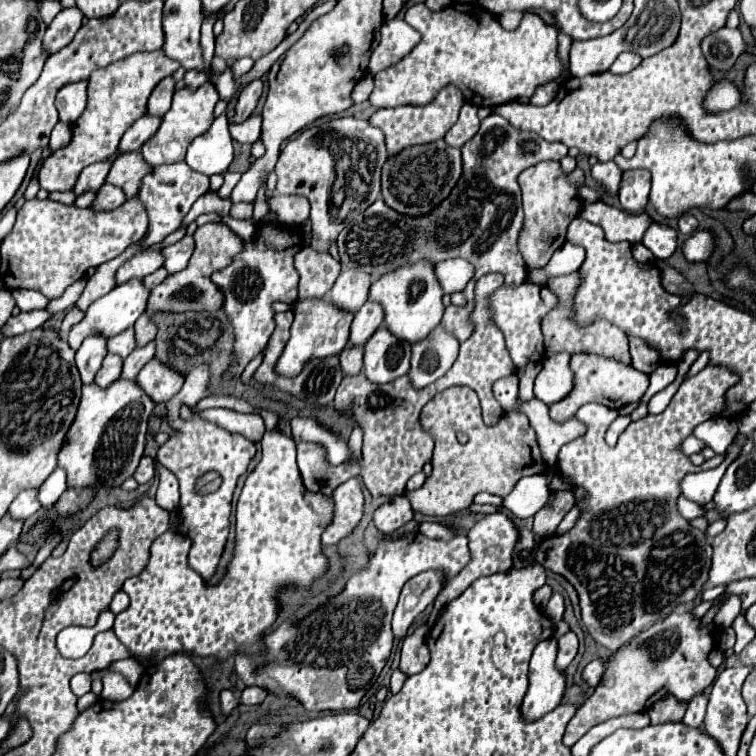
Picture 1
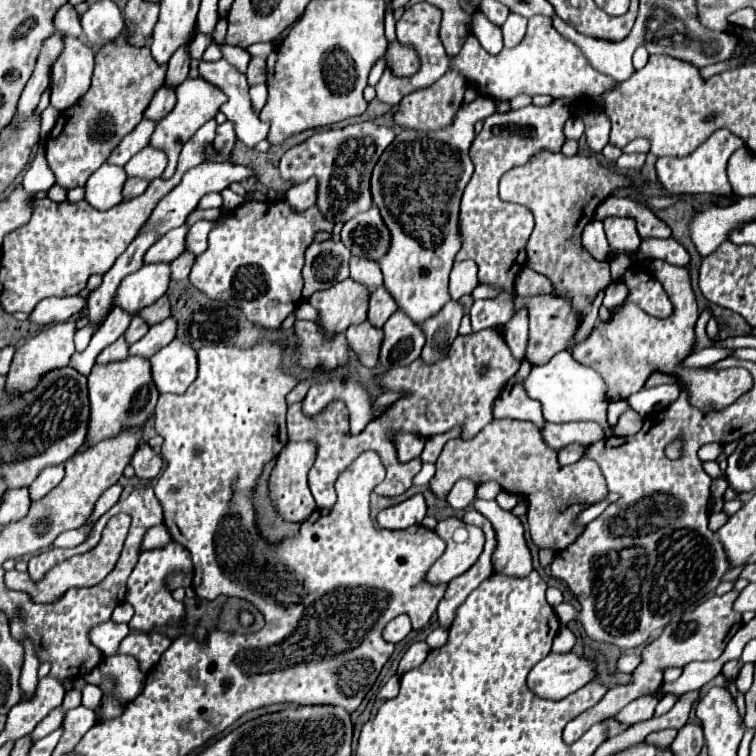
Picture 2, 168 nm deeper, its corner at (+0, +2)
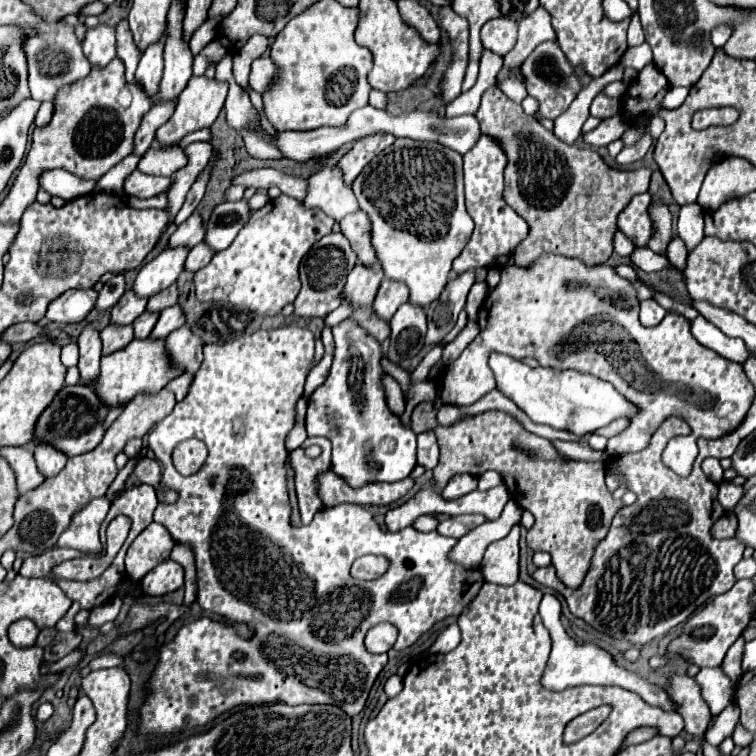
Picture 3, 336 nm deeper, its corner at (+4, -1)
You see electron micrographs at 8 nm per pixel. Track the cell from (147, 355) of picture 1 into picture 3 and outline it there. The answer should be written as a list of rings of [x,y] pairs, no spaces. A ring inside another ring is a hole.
[[[174,304],[174,306],[166,308],[164,312],[160,312],[160,318],[158,318],[158,322],[156,322],[156,326],[154,326],[154,330],[150,332],[148,338],[164,340],[170,332],[180,328],[182,324],[184,324],[184,312],[178,304]]]

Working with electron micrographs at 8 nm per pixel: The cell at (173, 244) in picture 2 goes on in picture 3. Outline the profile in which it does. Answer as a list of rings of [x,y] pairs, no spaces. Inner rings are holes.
[[[192,214],[184,224],[180,224],[170,240],[168,240],[168,248],[178,248],[178,246],[196,246],[204,240],[204,222],[198,214]]]

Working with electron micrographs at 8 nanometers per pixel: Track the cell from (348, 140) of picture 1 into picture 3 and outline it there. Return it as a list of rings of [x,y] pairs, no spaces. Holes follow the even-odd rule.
[[[372,134],[372,136],[364,136],[360,140],[354,142],[352,150],[346,152],[338,162],[336,168],[342,170],[342,180],[346,186],[352,186],[352,182],[356,180],[356,176],[362,172],[362,168],[374,158],[378,156],[384,148],[388,148],[396,138],[392,134]]]

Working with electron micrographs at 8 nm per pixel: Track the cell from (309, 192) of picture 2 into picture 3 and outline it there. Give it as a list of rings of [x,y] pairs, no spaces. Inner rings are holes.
[[[324,168],[308,178],[306,196],[302,200],[306,208],[320,208],[340,224],[346,214],[358,212],[356,196],[342,184],[342,174],[336,168]]]

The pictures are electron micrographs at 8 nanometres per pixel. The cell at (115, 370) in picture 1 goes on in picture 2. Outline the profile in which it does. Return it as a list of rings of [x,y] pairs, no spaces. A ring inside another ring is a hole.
[[[120,337],[118,341],[114,341],[110,347],[106,347],[100,357],[98,357],[98,363],[112,363],[112,361],[120,361],[128,357],[128,343],[124,337]]]

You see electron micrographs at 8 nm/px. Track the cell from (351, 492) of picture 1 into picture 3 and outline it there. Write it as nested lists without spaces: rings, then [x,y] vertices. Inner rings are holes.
[[[296,324],[274,328],[274,330],[258,330],[250,336],[240,336],[234,342],[228,342],[228,344],[206,344],[203,348],[203,354],[204,362],[202,362],[200,370],[196,372],[196,378],[190,386],[188,396],[184,400],[176,402],[176,408],[166,418],[162,418],[148,434],[150,450],[156,454],[156,460],[160,460],[164,464],[160,488],[164,492],[174,490],[178,494],[178,500],[172,502],[172,504],[158,502],[158,506],[154,510],[154,520],[160,522],[162,526],[166,526],[166,530],[170,532],[170,536],[178,544],[190,544],[192,546],[192,552],[194,552],[194,558],[196,558],[196,584],[198,584],[196,600],[198,600],[198,604],[202,608],[210,610],[210,612],[224,616],[228,622],[246,622],[250,628],[254,628],[254,638],[252,640],[238,638],[236,632],[230,628],[230,624],[216,624],[214,628],[208,628],[208,630],[204,630],[204,626],[198,626],[198,628],[196,626],[184,626],[182,632],[178,632],[172,642],[162,646],[158,664],[156,664],[150,680],[146,682],[146,688],[144,688],[146,696],[144,696],[144,704],[142,704],[142,722],[140,722],[140,728],[138,728],[138,740],[146,740],[148,736],[162,738],[162,736],[178,734],[178,732],[184,732],[184,730],[190,730],[190,728],[206,726],[214,718],[218,718],[220,714],[224,714],[224,712],[228,712],[236,706],[262,706],[262,704],[276,704],[276,702],[284,702],[284,704],[290,704],[290,706],[334,704],[334,706],[342,708],[348,716],[356,716],[364,708],[364,702],[368,698],[368,692],[370,692],[376,676],[386,666],[386,654],[368,654],[366,652],[366,648],[364,648],[366,630],[370,630],[372,626],[376,626],[380,622],[394,624],[398,628],[398,650],[404,650],[406,646],[414,644],[424,632],[428,632],[438,620],[444,620],[446,616],[458,616],[464,610],[464,606],[468,606],[472,602],[472,598],[478,594],[484,578],[482,578],[478,568],[466,570],[466,568],[452,564],[448,560],[448,550],[456,544],[456,540],[440,536],[438,532],[418,532],[412,526],[404,528],[400,532],[380,530],[380,526],[370,516],[370,512],[360,504],[344,502],[344,504],[320,510],[308,526],[300,526],[300,528],[290,526],[290,510],[288,510],[288,496],[286,496],[288,488],[286,488],[286,470],[284,470],[286,460],[288,460],[288,452],[286,452],[284,440],[294,426],[294,422],[292,422],[294,420],[294,404],[304,392],[304,380],[306,380],[306,374],[308,374],[308,370],[312,366],[312,358],[314,358],[314,334],[310,330],[300,328]],[[188,438],[202,440],[208,446],[208,458],[206,458],[204,466],[198,470],[198,474],[182,476],[182,474],[178,474],[178,470],[172,464],[172,452],[182,440],[188,440]],[[364,554],[386,556],[390,560],[388,572],[380,578],[376,578],[376,580],[370,580],[370,582],[352,578],[350,566],[356,558],[360,558]]]

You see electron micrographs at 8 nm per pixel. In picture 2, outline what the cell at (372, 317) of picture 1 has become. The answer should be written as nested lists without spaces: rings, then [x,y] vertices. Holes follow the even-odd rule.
[[[378,287],[372,297],[370,297],[370,311],[368,311],[368,321],[376,327],[382,327],[388,317],[398,309],[398,303],[392,299],[392,295],[384,289]]]

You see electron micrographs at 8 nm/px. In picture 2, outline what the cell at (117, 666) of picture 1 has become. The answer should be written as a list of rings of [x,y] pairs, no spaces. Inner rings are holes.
[[[86,685],[82,689],[82,705],[84,707],[96,709],[100,705],[100,699],[102,699],[102,695],[100,695],[100,689],[96,685]]]

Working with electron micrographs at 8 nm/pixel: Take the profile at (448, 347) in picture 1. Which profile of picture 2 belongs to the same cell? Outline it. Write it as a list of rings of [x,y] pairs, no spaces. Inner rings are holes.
[[[448,301],[434,317],[422,323],[422,329],[426,333],[426,345],[422,349],[424,361],[436,363],[448,353],[448,347],[458,335],[462,317],[464,317],[464,307],[458,301]]]

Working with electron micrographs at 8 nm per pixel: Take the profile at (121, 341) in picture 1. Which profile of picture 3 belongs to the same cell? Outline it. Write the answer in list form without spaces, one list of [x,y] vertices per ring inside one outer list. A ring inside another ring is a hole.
[[[144,312],[142,316],[138,316],[132,322],[132,326],[134,326],[134,338],[148,338],[148,334],[152,332],[156,320],[158,320],[158,314],[154,314],[154,312]]]

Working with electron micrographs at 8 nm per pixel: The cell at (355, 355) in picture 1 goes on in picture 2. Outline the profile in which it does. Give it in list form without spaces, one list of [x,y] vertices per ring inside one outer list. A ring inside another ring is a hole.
[[[368,321],[360,325],[350,325],[346,329],[346,339],[350,349],[356,353],[358,361],[368,367],[376,369],[378,367],[378,349],[384,339],[384,331],[378,327],[372,327]]]

